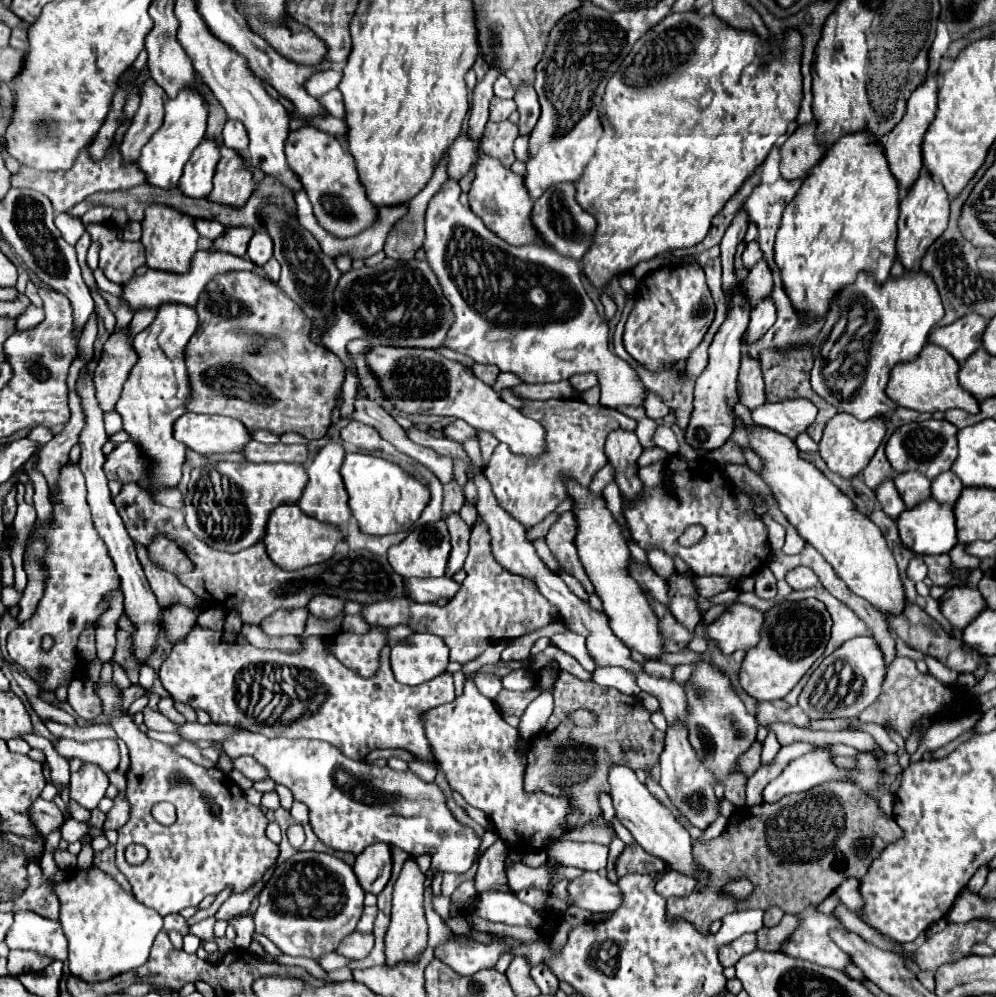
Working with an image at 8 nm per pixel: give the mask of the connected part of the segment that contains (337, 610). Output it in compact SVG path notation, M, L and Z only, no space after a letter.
M316 594L316 598L310 598L308 602L308 610L318 618L334 618L338 614L344 614L344 602L340 598Z

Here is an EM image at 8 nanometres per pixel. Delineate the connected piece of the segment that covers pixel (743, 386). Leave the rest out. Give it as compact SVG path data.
M748 354L742 356L740 374L738 374L738 398L748 408L754 410L766 402L764 380L760 372L760 362L752 360Z

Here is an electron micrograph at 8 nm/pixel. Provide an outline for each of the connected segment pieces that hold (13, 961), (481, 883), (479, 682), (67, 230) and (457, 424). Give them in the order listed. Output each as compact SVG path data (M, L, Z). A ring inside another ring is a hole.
M10 950L8 956L8 968L12 972L12 976L28 970L42 970L44 966L48 966L50 962L54 962L52 958L44 958L42 954L32 954L32 950Z
M498 838L478 860L478 874L476 874L476 890L478 892L486 892L486 890L494 890L494 888L510 892L508 880L504 874L506 854L508 854L508 844Z
M478 672L476 674L476 678L474 678L474 682L476 682L476 686L478 686L478 690L484 694L484 696L488 696L488 698L496 698L496 694L502 690L502 684L500 684L500 678L498 676L494 676L494 674L482 674L482 672Z
M56 214L56 226L58 226L58 230L60 230L60 236L68 242L68 244L76 244L76 240L84 234L84 226L82 226L82 222L78 220L78 218L72 218L70 214Z
M452 420L444 430L444 436L452 442L458 442L458 444L464 444L466 440L474 438L476 436L476 430L472 426L468 426L466 422L460 422L460 420Z

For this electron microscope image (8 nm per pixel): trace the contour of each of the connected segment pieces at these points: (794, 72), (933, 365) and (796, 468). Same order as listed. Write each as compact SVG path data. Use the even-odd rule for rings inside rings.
M688 10L684 14L668 14L660 24L656 24L652 30L648 30L632 48L632 52L624 58L622 68L610 78L606 86L606 94L600 104L600 124L602 124L602 138L598 142L598 150L594 158L586 164L582 178L576 182L576 202L584 206L588 214L596 218L596 230L592 234L592 246L582 258L582 274L590 280L594 288L604 288L610 284L612 278L618 278L622 274L632 272L632 268L644 260L652 260L664 252L672 252L678 248L690 248L700 244L708 228L712 224L712 218L724 208L724 204L740 190L740 186L746 182L748 176L754 174L754 170L766 160L770 148L776 144L776 140L786 134L786 128L790 122L794 122L800 102L802 102L802 76L800 76L800 34L796 30L790 30L784 40L784 52L778 56L772 56L772 46L768 42L762 42L752 32L740 32L712 16L702 16L700 12ZM708 98L708 106L700 106L700 100Z
M926 344L916 360L894 366L890 380L888 380L886 394L898 406L904 406L904 408L910 408L916 412L930 412L932 414L938 410L946 412L950 408L962 408L970 414L976 414L978 400L958 384L958 370L960 370L960 364L944 348L934 346L934 344Z
M758 426L756 432L750 432L750 440L752 450L762 456L766 464L762 472L764 482L770 486L782 514L798 530L798 534L826 558L838 578L842 578L854 594L866 598L884 614L900 614L906 604L906 596L896 560L880 528L868 516L858 512L854 502L842 494L814 464L802 460L790 438Z

